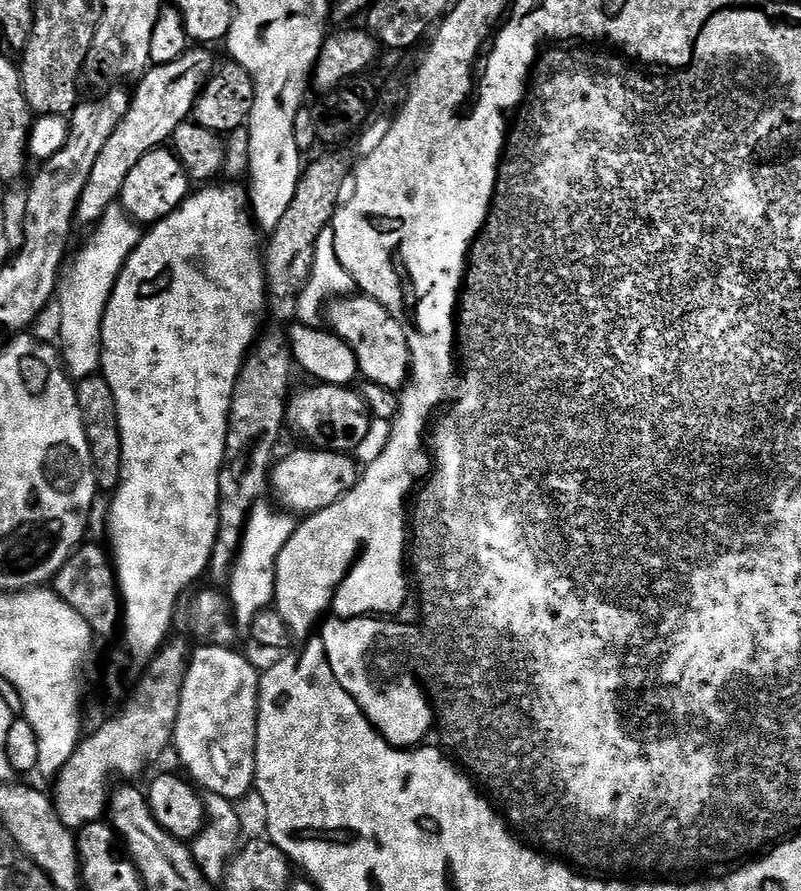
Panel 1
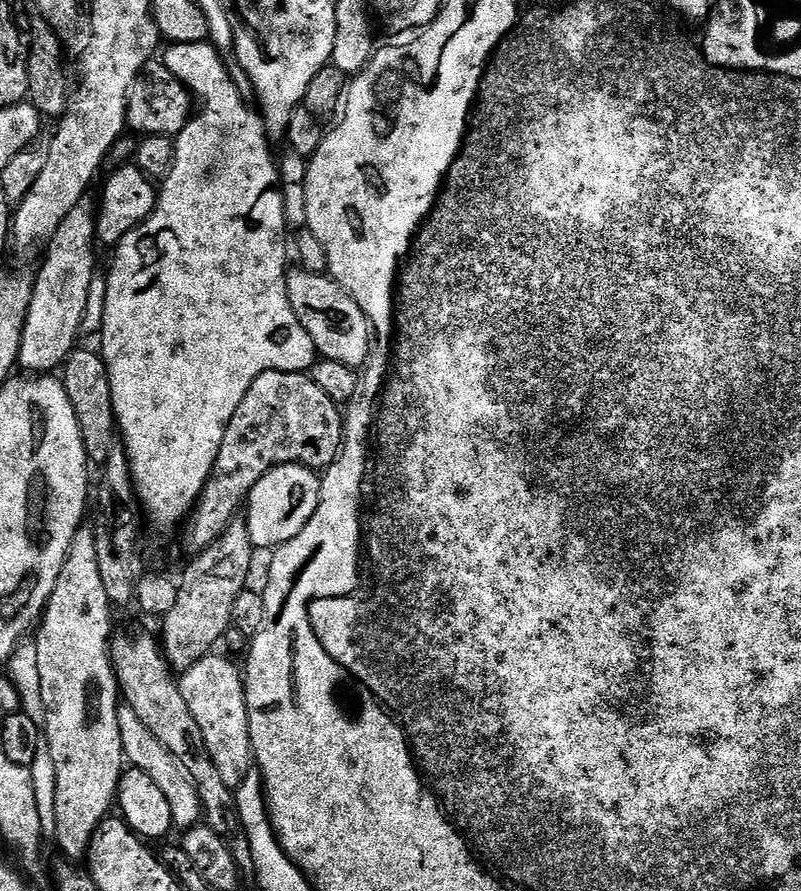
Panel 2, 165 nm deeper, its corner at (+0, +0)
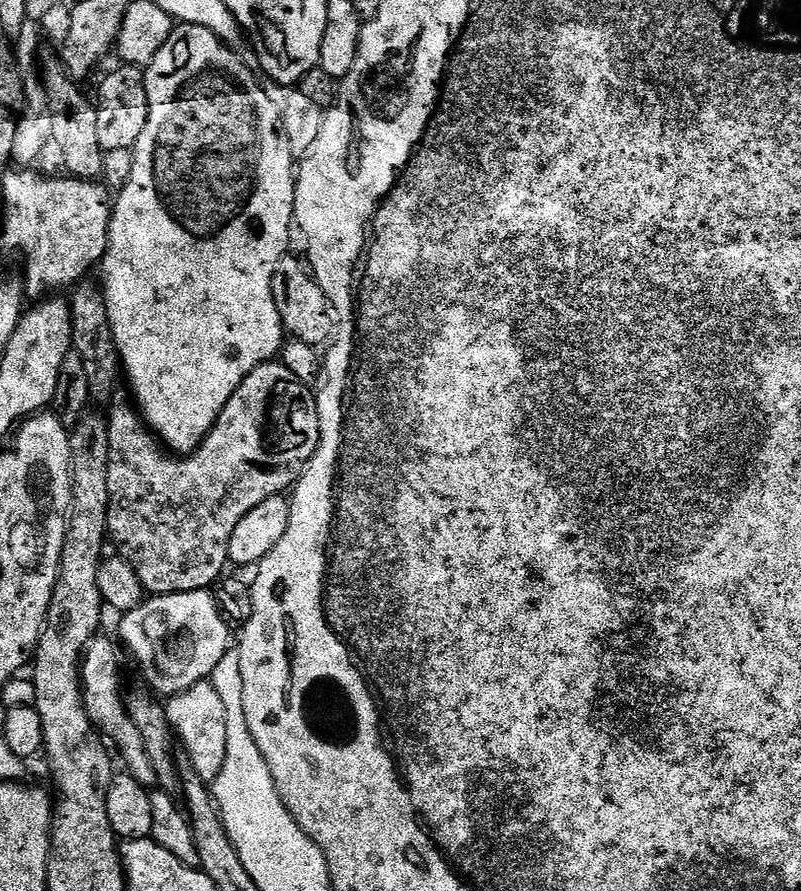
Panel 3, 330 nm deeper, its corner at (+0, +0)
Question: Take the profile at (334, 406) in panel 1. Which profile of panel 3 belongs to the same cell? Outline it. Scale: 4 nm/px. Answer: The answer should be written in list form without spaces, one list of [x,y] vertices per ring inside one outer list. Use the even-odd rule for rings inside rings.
[[[283,362],[258,366],[242,386],[234,390],[200,447],[187,454],[169,452],[144,423],[129,393],[123,391],[114,392],[106,412],[110,434],[106,486],[110,486],[108,536],[111,543],[113,540],[118,555],[134,566],[134,574],[138,574],[138,582],[142,582],[145,593],[169,596],[211,589],[225,575],[224,567],[229,567],[230,534],[234,534],[234,526],[238,526],[254,506],[262,506],[266,498],[287,493],[316,452],[320,423],[313,389],[298,382]]]

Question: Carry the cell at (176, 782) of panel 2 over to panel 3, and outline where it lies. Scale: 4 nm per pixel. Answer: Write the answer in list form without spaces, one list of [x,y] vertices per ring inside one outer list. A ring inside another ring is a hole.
[[[97,634],[96,637],[88,643],[80,662],[80,686],[84,694],[84,709],[88,711],[88,716],[92,719],[93,725],[107,737],[110,744],[110,739],[112,739],[113,745],[111,744],[111,747],[113,749],[116,747],[117,750],[120,751],[120,756],[124,759],[125,766],[128,767],[125,768],[127,775],[132,776],[139,784],[152,786],[156,784],[156,771],[152,765],[152,759],[146,750],[146,742],[142,742],[142,734],[138,732],[138,726],[134,724],[128,713],[128,706],[125,697],[122,695],[122,688],[120,692],[120,656],[116,653],[117,641],[115,639],[112,641],[110,637],[104,635],[105,634]]]

